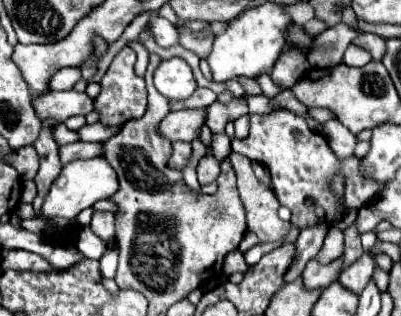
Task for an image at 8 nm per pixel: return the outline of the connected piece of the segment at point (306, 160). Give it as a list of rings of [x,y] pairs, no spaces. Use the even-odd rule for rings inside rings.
[[[273,112],[271,116],[259,116],[249,114],[249,136],[245,140],[233,140],[233,152],[239,152],[247,156],[249,160],[255,160],[263,164],[273,180],[275,196],[281,206],[287,206],[293,216],[315,216],[313,210],[305,204],[309,198],[315,200],[317,206],[323,206],[327,212],[327,222],[333,222],[333,216],[339,208],[339,202],[329,190],[331,178],[337,170],[345,174],[345,204],[349,208],[361,208],[379,192],[381,184],[363,184],[359,180],[359,158],[349,156],[345,160],[337,160],[331,152],[325,138],[313,130],[309,130],[305,118],[293,114],[293,112]]]

